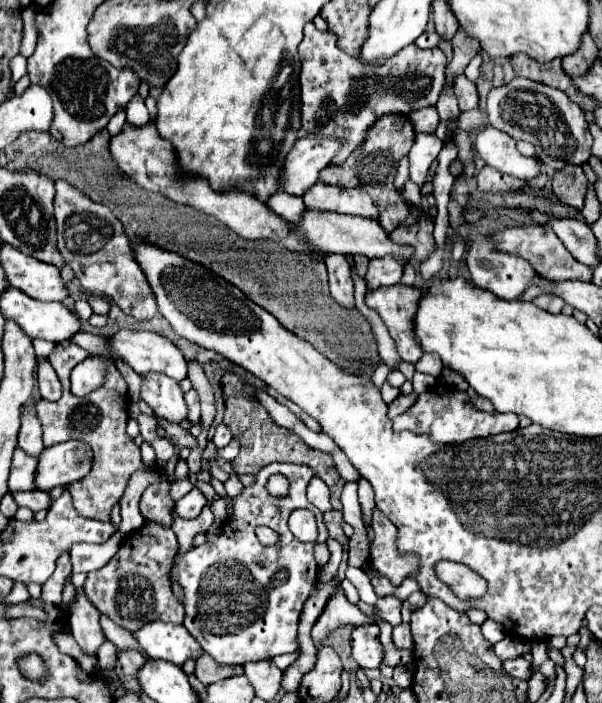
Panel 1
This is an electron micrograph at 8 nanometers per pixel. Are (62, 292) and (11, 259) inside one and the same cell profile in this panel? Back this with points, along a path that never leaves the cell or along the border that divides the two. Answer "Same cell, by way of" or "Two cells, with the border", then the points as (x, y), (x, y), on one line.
Same cell, by way of (53, 293)

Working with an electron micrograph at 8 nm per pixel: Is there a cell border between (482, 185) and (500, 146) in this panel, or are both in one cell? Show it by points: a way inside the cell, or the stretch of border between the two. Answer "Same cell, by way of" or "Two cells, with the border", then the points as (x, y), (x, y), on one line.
Two cells, with the border (486, 165), (492, 166), (493, 168), (500, 170), (503, 174), (508, 174), (509, 176), (514, 176), (519, 180), (524, 180), (528, 185)

